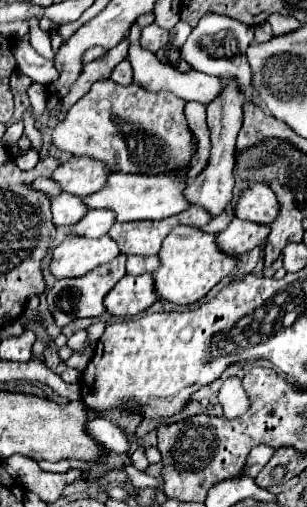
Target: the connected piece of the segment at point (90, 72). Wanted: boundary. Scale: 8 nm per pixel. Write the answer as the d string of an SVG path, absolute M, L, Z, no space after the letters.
M125 37L119 45L115 45L113 49L109 49L103 57L87 63L77 79L77 83L71 87L71 91L63 97L63 113L67 113L67 109L77 103L85 93L89 93L91 85L95 81L103 81L109 79L111 71L115 69L117 63L121 63L127 57L127 49L129 49L129 37Z

